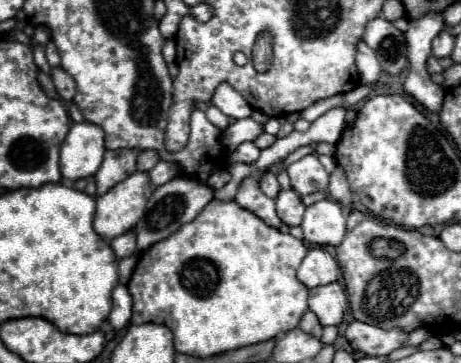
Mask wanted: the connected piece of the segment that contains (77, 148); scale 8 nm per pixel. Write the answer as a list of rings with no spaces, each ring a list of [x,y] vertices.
[[[91,122],[73,124],[61,146],[61,174],[67,180],[93,176],[105,154],[103,130]]]

